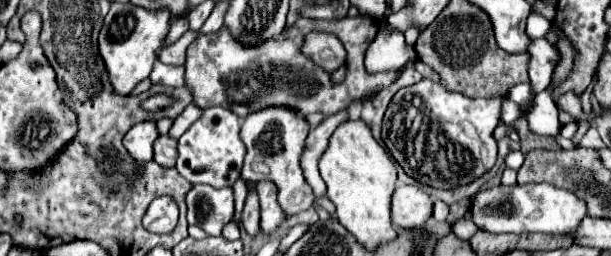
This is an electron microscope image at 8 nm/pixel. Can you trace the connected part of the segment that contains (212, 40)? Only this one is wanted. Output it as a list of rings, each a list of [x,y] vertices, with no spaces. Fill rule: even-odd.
[[[344,17],[344,19],[332,19],[332,21],[312,21],[302,19],[290,27],[286,35],[280,35],[274,41],[266,41],[258,47],[244,47],[238,41],[232,39],[228,29],[220,29],[216,33],[200,35],[194,39],[186,51],[186,87],[190,89],[194,97],[194,105],[200,109],[206,107],[226,107],[234,111],[238,117],[246,117],[248,113],[268,107],[268,105],[292,105],[302,115],[322,111],[324,115],[334,115],[342,109],[346,109],[354,99],[370,93],[372,89],[382,89],[390,85],[396,79],[398,71],[390,73],[376,73],[368,75],[364,71],[364,53],[372,39],[376,37],[378,23],[372,17]],[[320,29],[338,35],[338,39],[344,43],[348,57],[348,73],[344,83],[332,85],[330,75],[318,67],[314,67],[306,57],[300,53],[302,37],[304,33]]]

